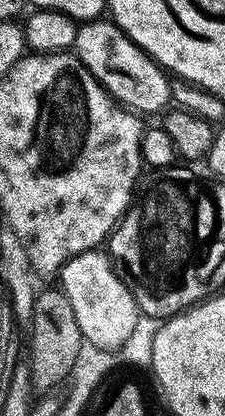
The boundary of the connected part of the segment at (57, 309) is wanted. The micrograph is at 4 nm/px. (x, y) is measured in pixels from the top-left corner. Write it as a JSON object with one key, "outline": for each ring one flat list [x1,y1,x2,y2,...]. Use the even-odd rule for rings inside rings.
{"outline":[[54,288,40,290,34,301,33,316,27,331,29,347,25,364,30,369,31,388,39,395,52,392,59,381,65,381,70,376,79,349,85,344,68,297,60,288]]}

